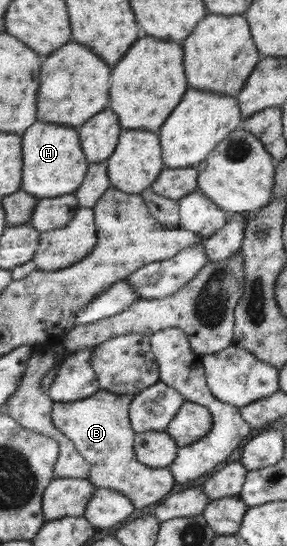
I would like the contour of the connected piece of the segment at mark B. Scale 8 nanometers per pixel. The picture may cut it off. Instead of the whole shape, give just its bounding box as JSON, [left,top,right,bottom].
[52,390,175,509]

